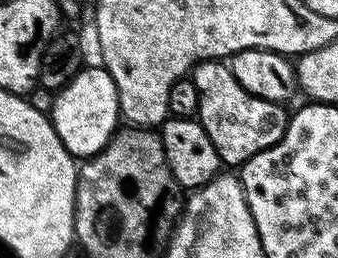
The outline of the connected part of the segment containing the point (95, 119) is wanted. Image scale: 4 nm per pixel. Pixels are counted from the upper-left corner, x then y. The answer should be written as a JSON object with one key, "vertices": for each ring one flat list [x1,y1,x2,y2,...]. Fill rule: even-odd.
{"vertices":[[89,65,80,71,67,86,55,95,56,103,50,109,52,125,56,127,62,144,77,159,87,160,106,145,117,129,121,117,118,92,108,71,99,65]]}

